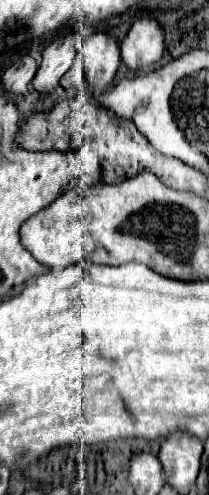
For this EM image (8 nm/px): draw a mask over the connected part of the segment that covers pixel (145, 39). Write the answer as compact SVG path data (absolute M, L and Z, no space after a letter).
M136 17L128 35L120 43L122 61L126 67L146 67L156 63L164 51L164 31L158 21L148 17Z

